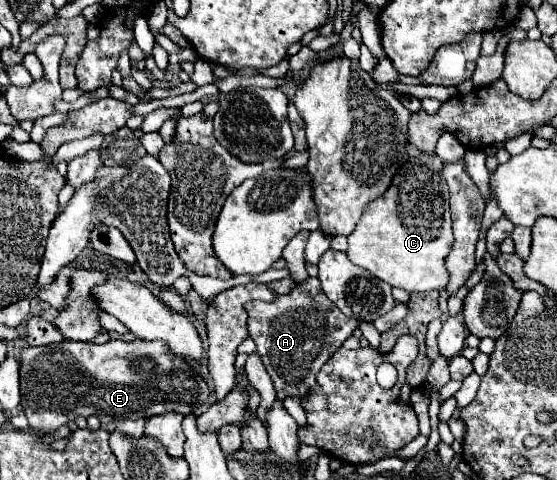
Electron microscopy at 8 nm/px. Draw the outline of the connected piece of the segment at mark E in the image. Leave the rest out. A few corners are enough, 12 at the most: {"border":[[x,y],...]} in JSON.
{"border":[[164,341],[20,349],[22,411],[192,413],[206,381]]}

